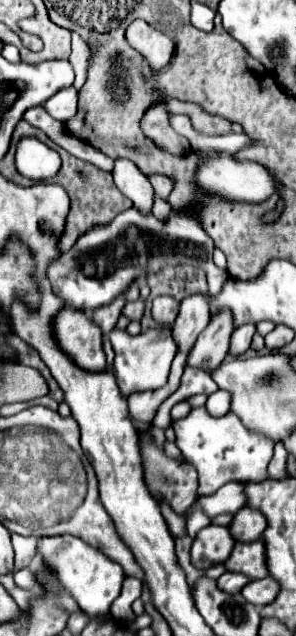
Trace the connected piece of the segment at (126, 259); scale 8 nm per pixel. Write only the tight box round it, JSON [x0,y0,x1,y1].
[48,207,228,311]

